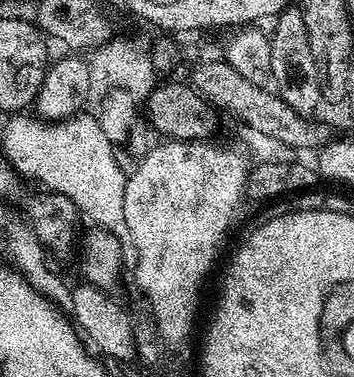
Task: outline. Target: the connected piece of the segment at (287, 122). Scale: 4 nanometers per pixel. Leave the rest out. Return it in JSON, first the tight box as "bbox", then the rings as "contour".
{"bbox":[189,58,334,151],"contour":[[[221,58],[209,60],[197,65],[189,77],[190,83],[211,106],[222,113],[229,112],[237,119],[247,124],[259,135],[275,140],[295,150],[318,151],[322,146],[332,141],[334,134],[330,126],[323,122],[309,122],[304,115],[299,114],[280,95],[260,83],[246,80],[233,66]]]}

